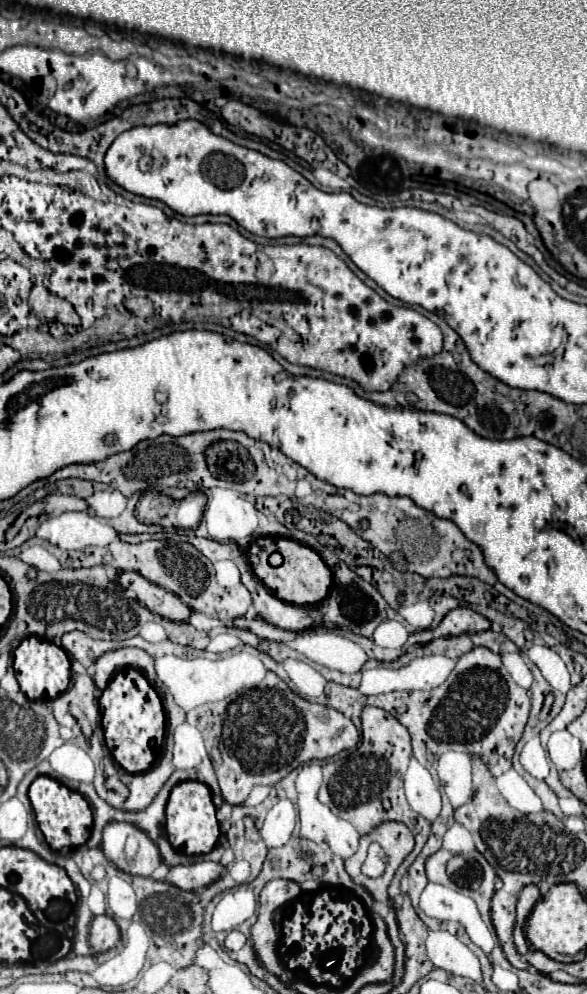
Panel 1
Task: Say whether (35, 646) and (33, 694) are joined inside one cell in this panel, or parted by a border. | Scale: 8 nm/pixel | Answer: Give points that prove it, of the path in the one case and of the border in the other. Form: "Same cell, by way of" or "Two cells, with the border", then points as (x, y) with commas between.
Same cell, by way of (35, 656), (41, 663), (37, 693)

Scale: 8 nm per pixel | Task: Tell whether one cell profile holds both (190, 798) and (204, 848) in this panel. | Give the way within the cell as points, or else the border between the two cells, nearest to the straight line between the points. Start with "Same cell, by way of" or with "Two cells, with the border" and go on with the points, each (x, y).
Same cell, by way of (201, 809), (195, 832)

